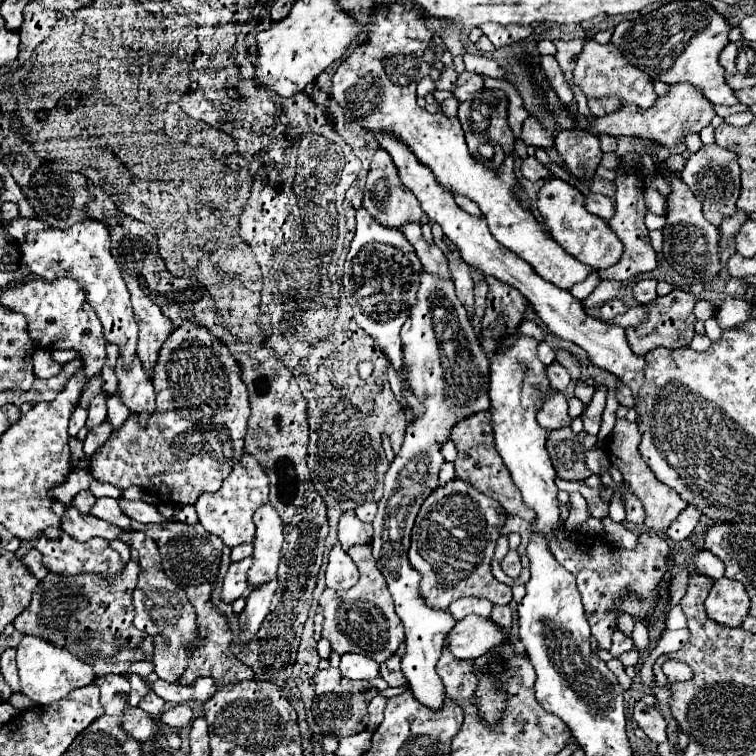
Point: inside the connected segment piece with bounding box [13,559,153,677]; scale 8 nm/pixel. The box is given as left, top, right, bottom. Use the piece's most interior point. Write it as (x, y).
(93, 621)

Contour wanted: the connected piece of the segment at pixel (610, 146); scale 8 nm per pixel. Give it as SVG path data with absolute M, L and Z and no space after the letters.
M591 129L591 133L599 139L599 145L601 145L601 151L603 153L613 153L615 149L617 149L617 139L613 139L611 135L603 135L603 133L595 133L593 129Z

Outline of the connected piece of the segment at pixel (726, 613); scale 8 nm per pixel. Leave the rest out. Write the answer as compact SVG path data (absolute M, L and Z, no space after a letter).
M717 579L705 599L707 617L725 627L741 627L743 619L749 615L749 597L739 581Z

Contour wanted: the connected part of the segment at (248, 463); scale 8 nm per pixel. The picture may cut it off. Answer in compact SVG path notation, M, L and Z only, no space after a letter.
M245 453L241 457L241 461L233 467L231 475L227 477L227 481L223 481L223 487L215 493L205 493L203 497L199 497L199 501L195 503L197 515L199 515L199 523L215 533L217 537L221 537L221 541L227 547L237 547L243 543L251 543L255 539L255 525L253 525L253 513L267 503L269 497L269 485L267 485L267 475L263 473L261 465L249 455Z

